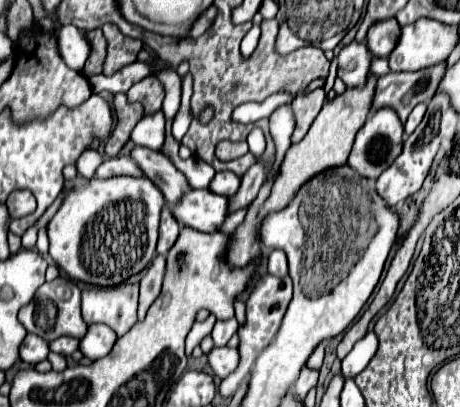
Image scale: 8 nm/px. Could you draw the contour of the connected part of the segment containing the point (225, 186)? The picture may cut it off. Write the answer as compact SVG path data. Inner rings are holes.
M216 172L208 190L220 196L232 196L238 190L238 184L240 184L240 178L234 176L232 172Z

